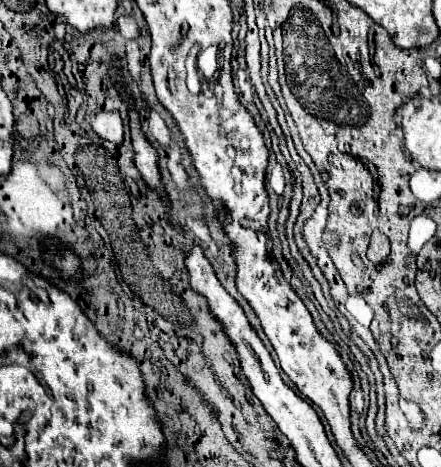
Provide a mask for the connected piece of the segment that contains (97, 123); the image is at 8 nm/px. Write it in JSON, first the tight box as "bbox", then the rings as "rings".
{"bbox":[91,112,125,144],"rings":[[[109,112],[109,114],[98,113],[95,120],[91,122],[92,131],[99,134],[101,138],[121,144],[125,130],[123,130],[123,120],[117,112]]]}

